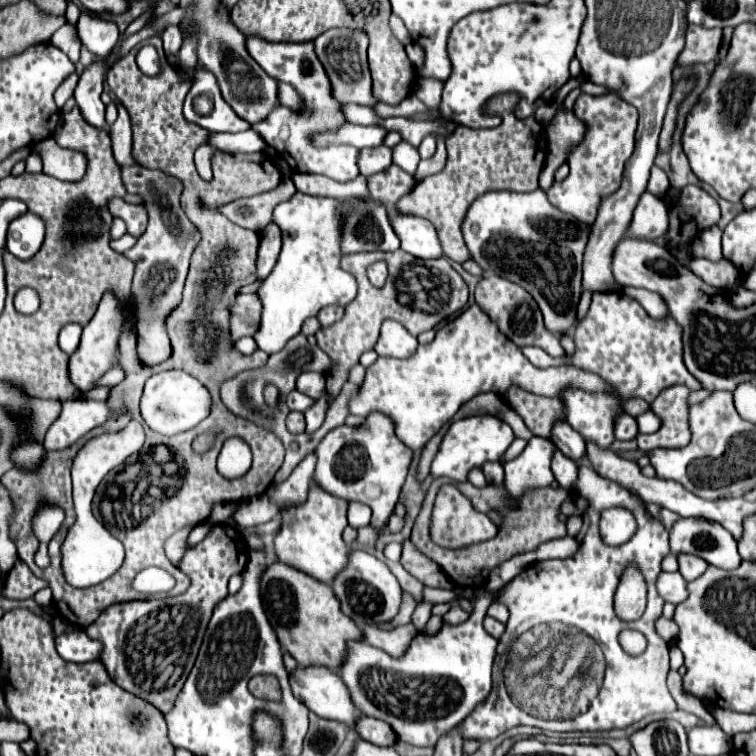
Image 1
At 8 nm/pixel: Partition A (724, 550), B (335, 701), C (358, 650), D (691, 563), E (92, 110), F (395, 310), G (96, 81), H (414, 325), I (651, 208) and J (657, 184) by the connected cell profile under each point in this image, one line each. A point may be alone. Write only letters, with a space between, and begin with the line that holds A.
A
B
C
D
E G
F H
I
J

